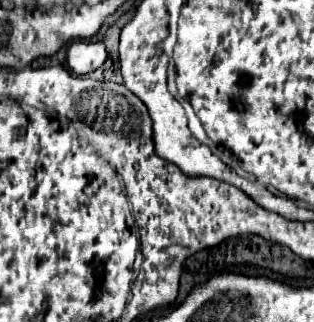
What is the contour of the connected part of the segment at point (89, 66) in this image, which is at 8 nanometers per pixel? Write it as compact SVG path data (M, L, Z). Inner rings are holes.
M74 42L68 48L68 66L76 76L86 76L100 68L108 58L102 42Z

